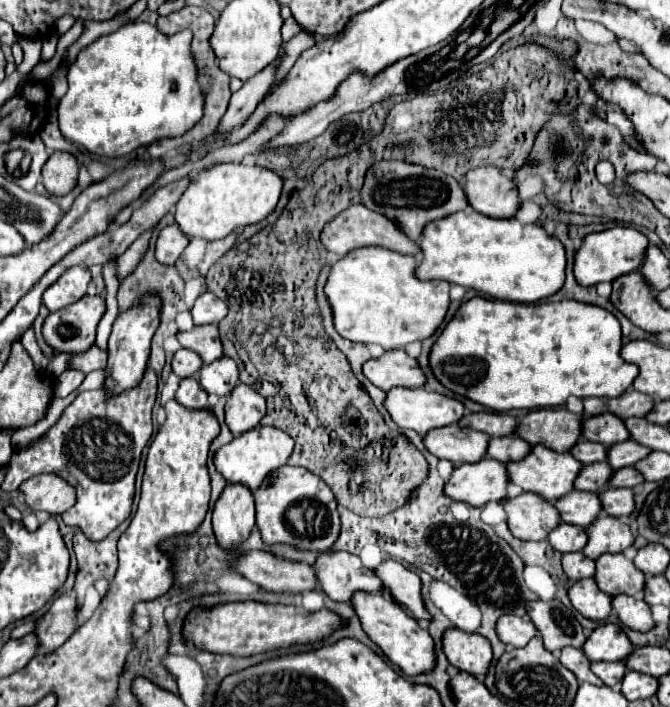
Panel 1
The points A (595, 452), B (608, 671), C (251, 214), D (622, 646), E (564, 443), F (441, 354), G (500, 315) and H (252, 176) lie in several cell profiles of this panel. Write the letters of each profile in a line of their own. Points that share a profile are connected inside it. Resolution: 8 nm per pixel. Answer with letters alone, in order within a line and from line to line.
A
B
C H
D
E
F G

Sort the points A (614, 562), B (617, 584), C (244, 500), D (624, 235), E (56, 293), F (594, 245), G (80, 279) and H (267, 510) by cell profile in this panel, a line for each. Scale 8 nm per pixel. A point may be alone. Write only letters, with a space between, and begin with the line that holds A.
A B
C
D F
E G
H

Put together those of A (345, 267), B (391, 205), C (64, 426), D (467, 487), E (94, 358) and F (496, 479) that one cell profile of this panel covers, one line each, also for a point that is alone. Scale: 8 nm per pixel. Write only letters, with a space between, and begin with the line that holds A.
A
B
C
D F
E

